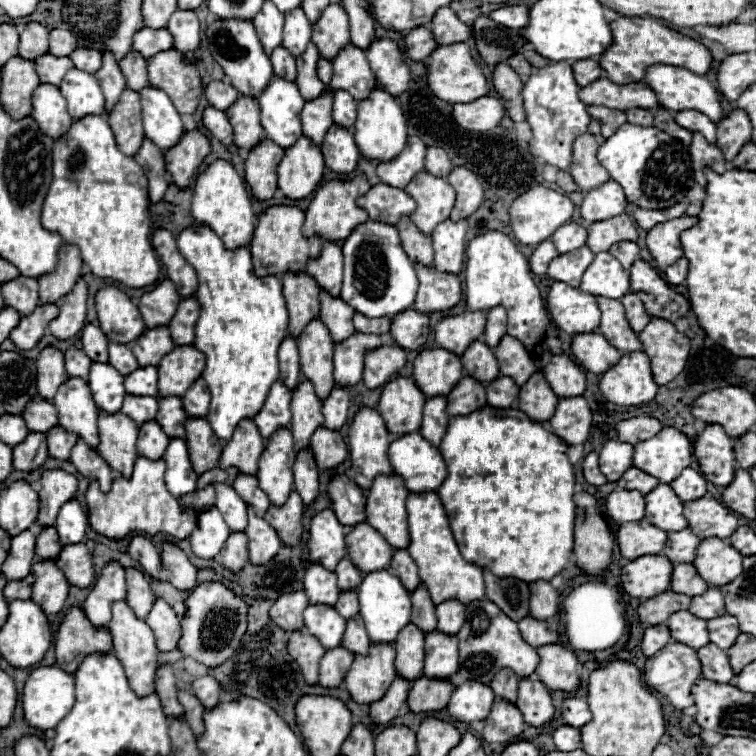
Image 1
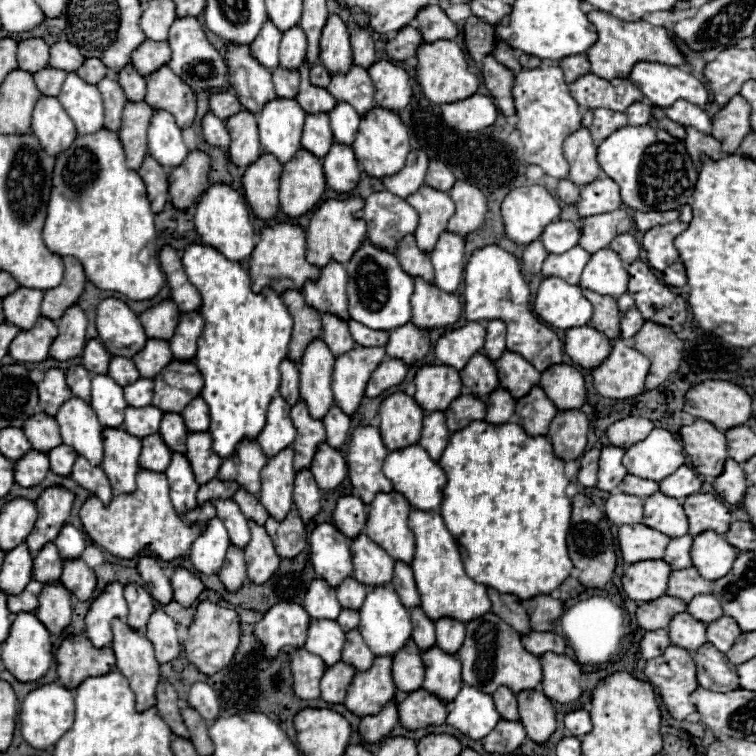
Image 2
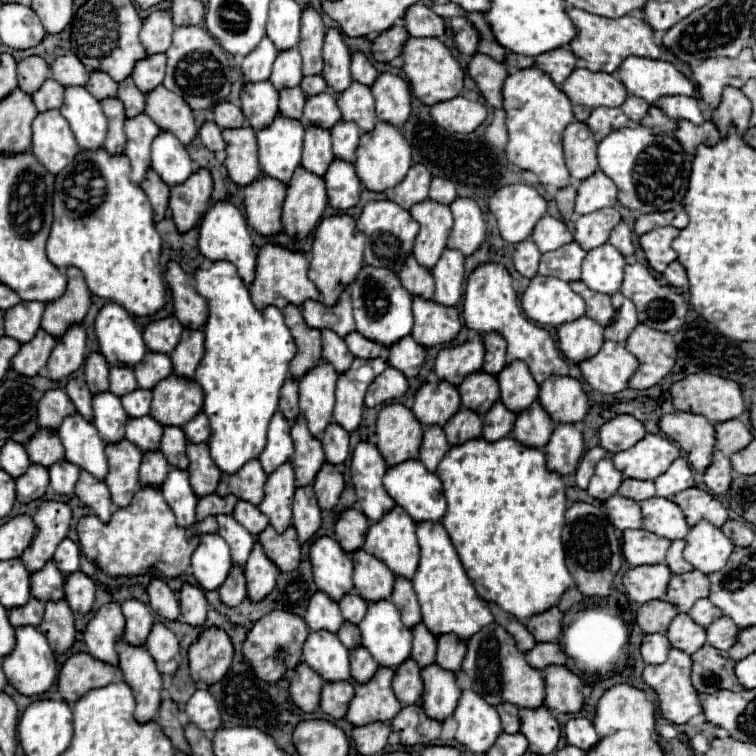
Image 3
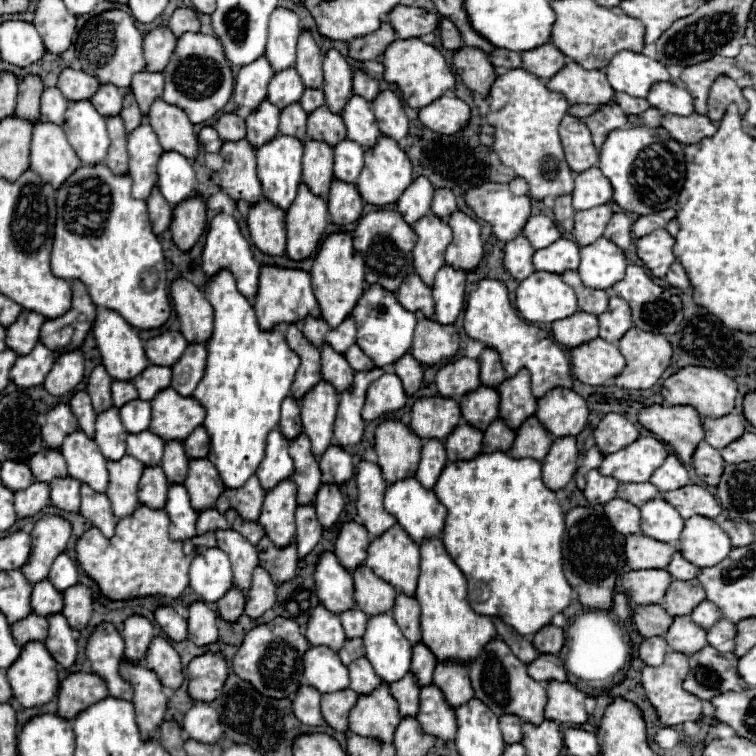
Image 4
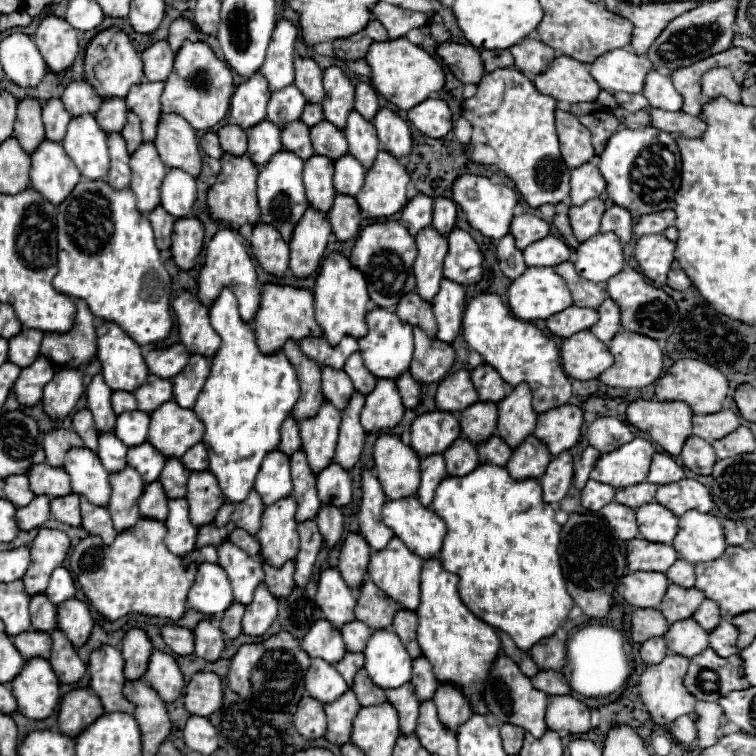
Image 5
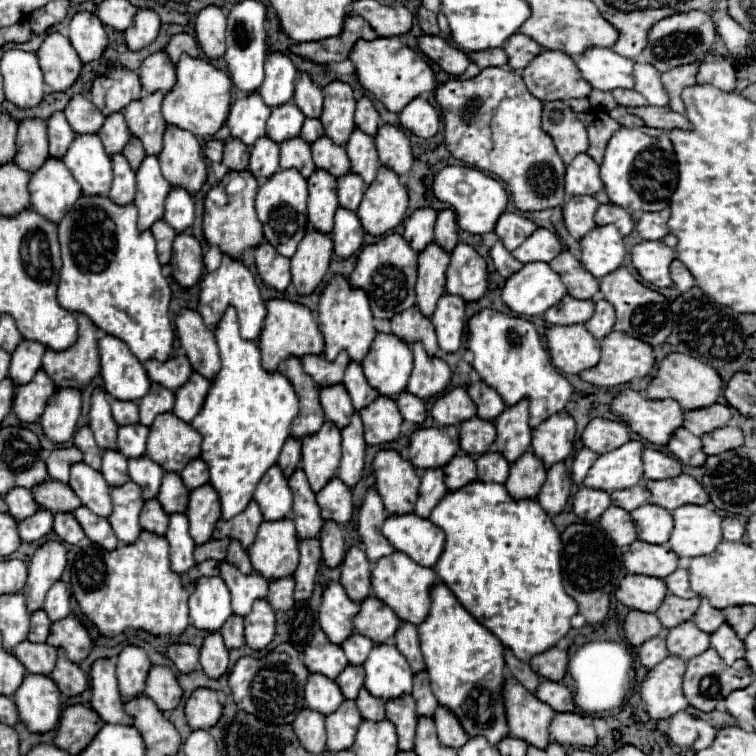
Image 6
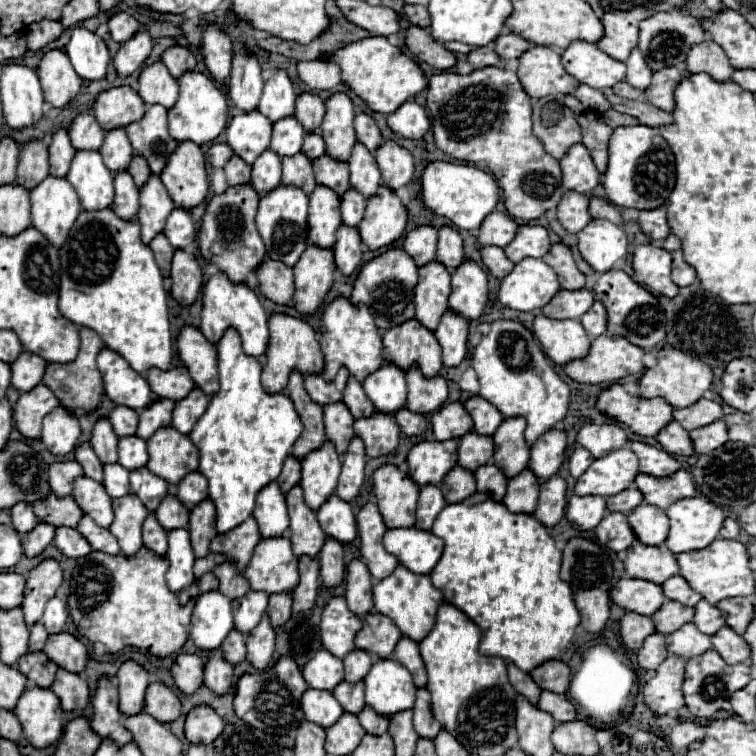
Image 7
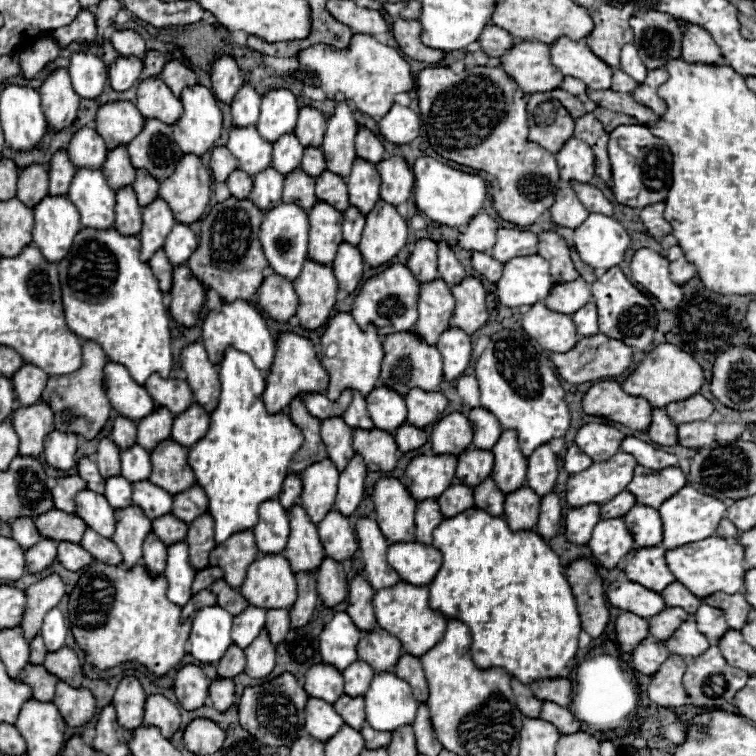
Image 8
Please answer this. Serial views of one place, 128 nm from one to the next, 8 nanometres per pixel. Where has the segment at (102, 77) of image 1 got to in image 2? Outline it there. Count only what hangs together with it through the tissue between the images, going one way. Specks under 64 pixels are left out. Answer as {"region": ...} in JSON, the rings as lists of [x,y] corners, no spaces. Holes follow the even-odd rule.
{"region":[[[106,76],[104,80],[98,82],[98,88],[100,88],[102,100],[104,100],[104,108],[106,108],[104,126],[118,132],[122,110],[124,110],[124,104],[126,104],[124,90],[122,90],[120,82],[116,80],[116,76]]]}

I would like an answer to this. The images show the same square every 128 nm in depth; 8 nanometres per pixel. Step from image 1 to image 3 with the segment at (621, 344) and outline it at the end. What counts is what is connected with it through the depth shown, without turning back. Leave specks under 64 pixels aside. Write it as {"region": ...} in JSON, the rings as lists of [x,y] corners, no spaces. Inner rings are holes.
{"region":[[[572,282],[570,284],[572,290],[584,298],[584,302],[588,304],[586,306],[586,316],[596,320],[598,324],[602,326],[608,326],[608,322],[614,318],[614,306],[612,306],[612,300],[610,296],[604,296],[604,294],[598,294],[598,292],[592,292],[590,288],[586,288],[582,282]]]}

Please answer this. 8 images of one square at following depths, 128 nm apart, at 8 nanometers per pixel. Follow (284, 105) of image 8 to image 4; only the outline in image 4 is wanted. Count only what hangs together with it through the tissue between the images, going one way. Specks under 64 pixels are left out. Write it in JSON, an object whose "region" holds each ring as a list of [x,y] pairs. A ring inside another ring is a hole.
{"region":[[[278,6],[276,12],[272,12],[268,44],[266,44],[266,58],[272,64],[274,72],[294,66],[296,44],[298,44],[300,32],[302,32],[300,18],[290,8]]]}

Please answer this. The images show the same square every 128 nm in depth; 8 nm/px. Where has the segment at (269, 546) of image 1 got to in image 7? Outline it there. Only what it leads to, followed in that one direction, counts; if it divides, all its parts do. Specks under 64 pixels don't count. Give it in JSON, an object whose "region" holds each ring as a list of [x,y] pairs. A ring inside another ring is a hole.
{"region":[[[264,614],[264,620],[260,620],[260,624],[246,636],[246,660],[250,660],[258,670],[266,668],[274,654],[274,640],[274,628],[270,618]]]}

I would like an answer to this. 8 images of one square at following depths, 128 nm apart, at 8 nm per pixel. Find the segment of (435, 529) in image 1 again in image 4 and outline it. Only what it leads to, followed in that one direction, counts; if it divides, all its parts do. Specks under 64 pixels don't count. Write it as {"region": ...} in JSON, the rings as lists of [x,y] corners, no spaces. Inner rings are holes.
{"region":[[[426,538],[420,544],[420,576],[416,584],[416,600],[422,608],[420,632],[424,644],[434,652],[438,660],[456,658],[470,664],[480,650],[496,636],[496,628],[490,616],[476,614],[468,602],[468,582],[462,570],[452,562],[442,538]]]}

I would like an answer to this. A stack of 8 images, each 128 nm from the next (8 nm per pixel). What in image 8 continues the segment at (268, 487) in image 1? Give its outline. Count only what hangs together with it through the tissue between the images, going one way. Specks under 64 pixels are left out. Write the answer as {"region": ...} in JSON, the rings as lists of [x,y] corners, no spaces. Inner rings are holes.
{"region":[[[260,554],[246,572],[240,592],[248,604],[260,608],[292,608],[296,602],[296,578],[284,554]]]}

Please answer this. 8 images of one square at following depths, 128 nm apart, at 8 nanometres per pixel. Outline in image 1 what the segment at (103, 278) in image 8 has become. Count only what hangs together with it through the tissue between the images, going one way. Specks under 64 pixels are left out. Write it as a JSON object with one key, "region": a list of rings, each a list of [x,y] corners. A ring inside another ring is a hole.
{"region":[[[86,116],[86,120],[74,120],[72,128],[54,142],[52,184],[42,204],[42,226],[50,232],[58,232],[64,242],[76,244],[92,274],[118,280],[130,288],[142,288],[160,278],[160,262],[150,240],[152,230],[148,204],[148,179],[132,156],[118,150],[112,128],[104,116]]]}

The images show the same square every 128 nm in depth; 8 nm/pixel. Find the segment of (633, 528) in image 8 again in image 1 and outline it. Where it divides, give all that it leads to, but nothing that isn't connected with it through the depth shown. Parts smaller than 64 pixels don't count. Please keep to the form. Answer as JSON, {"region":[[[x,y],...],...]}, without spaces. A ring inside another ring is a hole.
{"region":[[[658,484],[652,492],[646,494],[646,516],[658,528],[666,532],[680,528],[688,528],[688,520],[684,516],[684,502],[676,496],[670,484]]]}

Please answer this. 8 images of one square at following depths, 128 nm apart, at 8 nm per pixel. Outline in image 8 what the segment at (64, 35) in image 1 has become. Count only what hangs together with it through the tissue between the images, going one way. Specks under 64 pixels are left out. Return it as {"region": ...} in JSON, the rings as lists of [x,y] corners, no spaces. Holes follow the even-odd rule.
{"region":[[[88,126],[76,130],[68,144],[68,156],[76,168],[102,168],[106,152],[108,150],[100,134]]]}

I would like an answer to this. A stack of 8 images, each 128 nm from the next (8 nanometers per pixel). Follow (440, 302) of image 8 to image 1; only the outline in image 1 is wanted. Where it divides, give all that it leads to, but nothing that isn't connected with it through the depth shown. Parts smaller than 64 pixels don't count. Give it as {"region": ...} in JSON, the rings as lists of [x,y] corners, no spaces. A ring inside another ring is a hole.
{"region":[[[420,172],[412,184],[408,184],[406,192],[416,200],[416,212],[412,212],[412,222],[426,234],[434,230],[436,224],[446,220],[454,206],[454,188],[438,176],[430,172]]]}

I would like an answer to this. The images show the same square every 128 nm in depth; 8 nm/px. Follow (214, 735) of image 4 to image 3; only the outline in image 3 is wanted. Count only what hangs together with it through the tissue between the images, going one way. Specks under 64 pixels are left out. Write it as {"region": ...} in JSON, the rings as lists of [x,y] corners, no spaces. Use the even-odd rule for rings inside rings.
{"region":[[[198,688],[190,696],[190,700],[186,704],[186,714],[188,714],[188,720],[194,722],[204,732],[214,732],[222,726],[218,704],[206,688]]]}

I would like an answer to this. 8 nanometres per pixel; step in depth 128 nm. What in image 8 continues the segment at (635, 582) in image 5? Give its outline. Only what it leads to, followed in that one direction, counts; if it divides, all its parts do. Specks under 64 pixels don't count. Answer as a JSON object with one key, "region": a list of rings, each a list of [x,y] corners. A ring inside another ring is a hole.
{"region":[[[626,580],[622,584],[610,584],[606,588],[606,600],[612,606],[622,608],[622,610],[632,612],[642,618],[656,616],[660,610],[666,608],[666,604],[658,592],[648,590],[648,588],[634,584],[630,580]]]}

